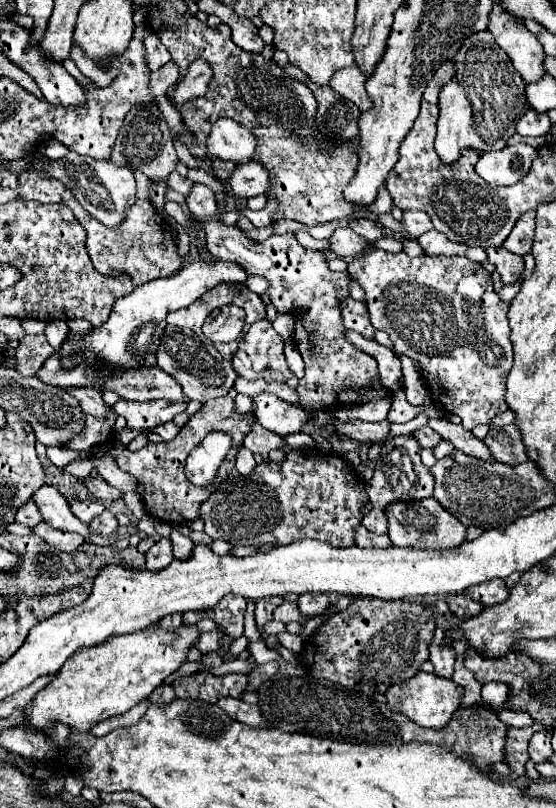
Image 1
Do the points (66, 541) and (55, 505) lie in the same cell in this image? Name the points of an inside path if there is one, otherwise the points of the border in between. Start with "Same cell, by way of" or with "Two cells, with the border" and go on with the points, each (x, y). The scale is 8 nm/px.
Two cells, with the border (43, 521), (46, 522), (46, 524), (53, 526), (55, 529), (80, 534), (80, 536), (84, 537), (85, 541)

